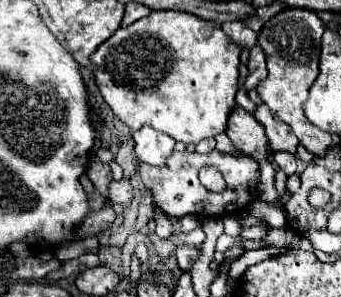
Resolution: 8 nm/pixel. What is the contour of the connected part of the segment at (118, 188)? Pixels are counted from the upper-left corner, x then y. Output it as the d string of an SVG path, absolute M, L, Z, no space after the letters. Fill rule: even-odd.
M122 178L120 182L112 182L110 184L108 198L114 204L126 204L126 202L130 202L134 198L134 188L132 188L132 184L126 178Z

